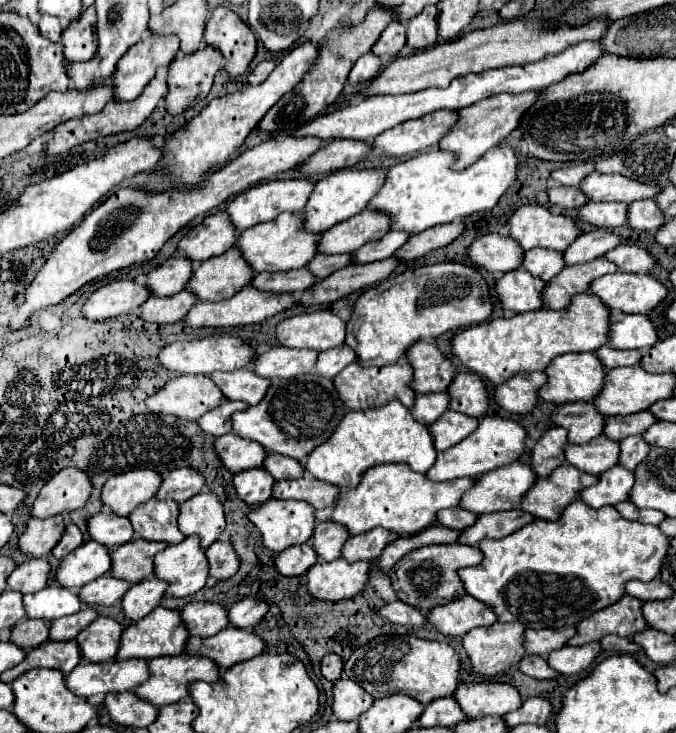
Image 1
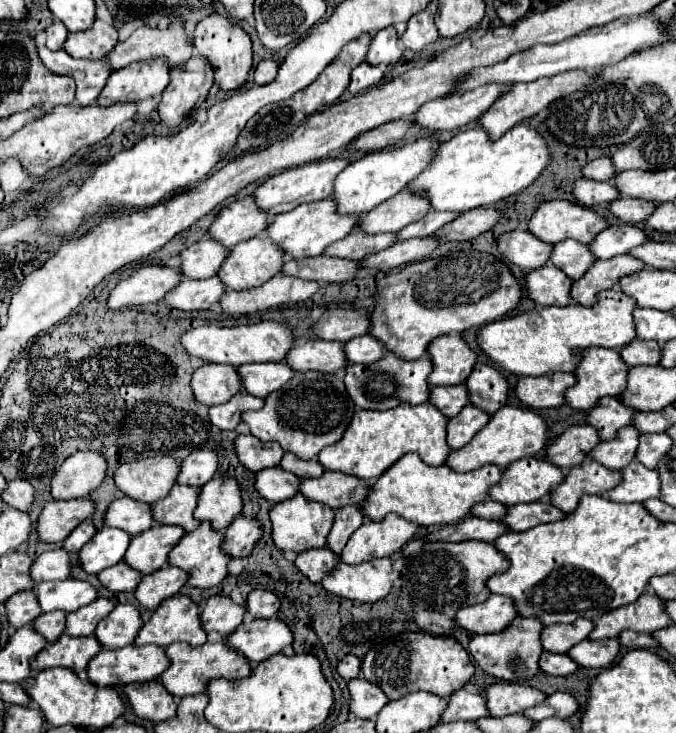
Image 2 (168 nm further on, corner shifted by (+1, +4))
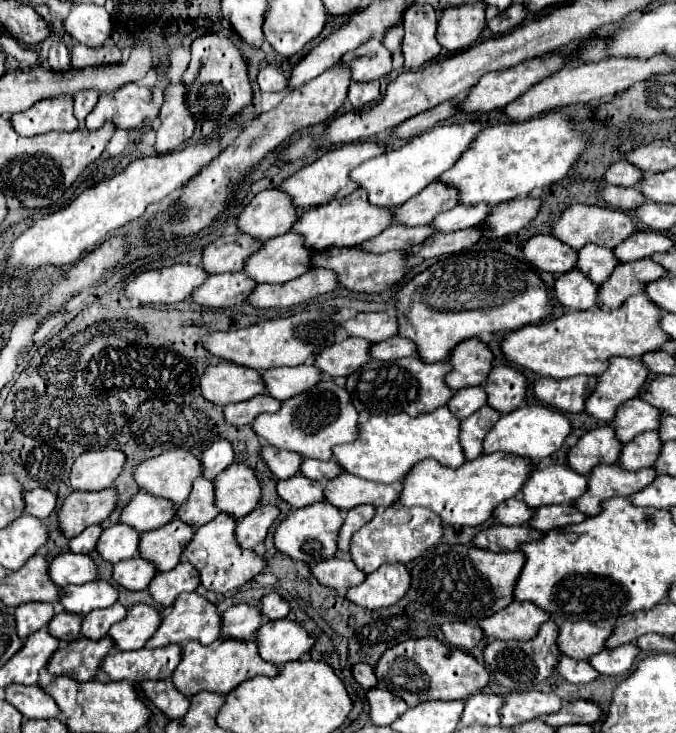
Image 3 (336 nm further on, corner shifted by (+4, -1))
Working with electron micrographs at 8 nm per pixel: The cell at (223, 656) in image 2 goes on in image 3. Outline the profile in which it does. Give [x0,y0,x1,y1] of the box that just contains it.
[172,639,278,695]

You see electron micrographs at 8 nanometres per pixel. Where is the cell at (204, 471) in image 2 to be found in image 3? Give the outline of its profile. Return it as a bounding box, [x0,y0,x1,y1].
[200,441,234,479]

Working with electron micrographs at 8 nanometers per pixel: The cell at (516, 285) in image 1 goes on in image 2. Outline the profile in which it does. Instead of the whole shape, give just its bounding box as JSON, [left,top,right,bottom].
[525,264,573,306]

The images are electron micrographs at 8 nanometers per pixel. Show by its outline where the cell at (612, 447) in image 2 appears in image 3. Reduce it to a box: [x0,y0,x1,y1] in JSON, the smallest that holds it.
[618,431,660,471]

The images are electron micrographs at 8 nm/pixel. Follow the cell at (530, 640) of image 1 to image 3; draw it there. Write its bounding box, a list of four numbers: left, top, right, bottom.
[558,621,612,659]

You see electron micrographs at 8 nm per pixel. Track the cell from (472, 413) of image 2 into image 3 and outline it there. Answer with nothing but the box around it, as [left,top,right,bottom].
[460,405,500,459]

